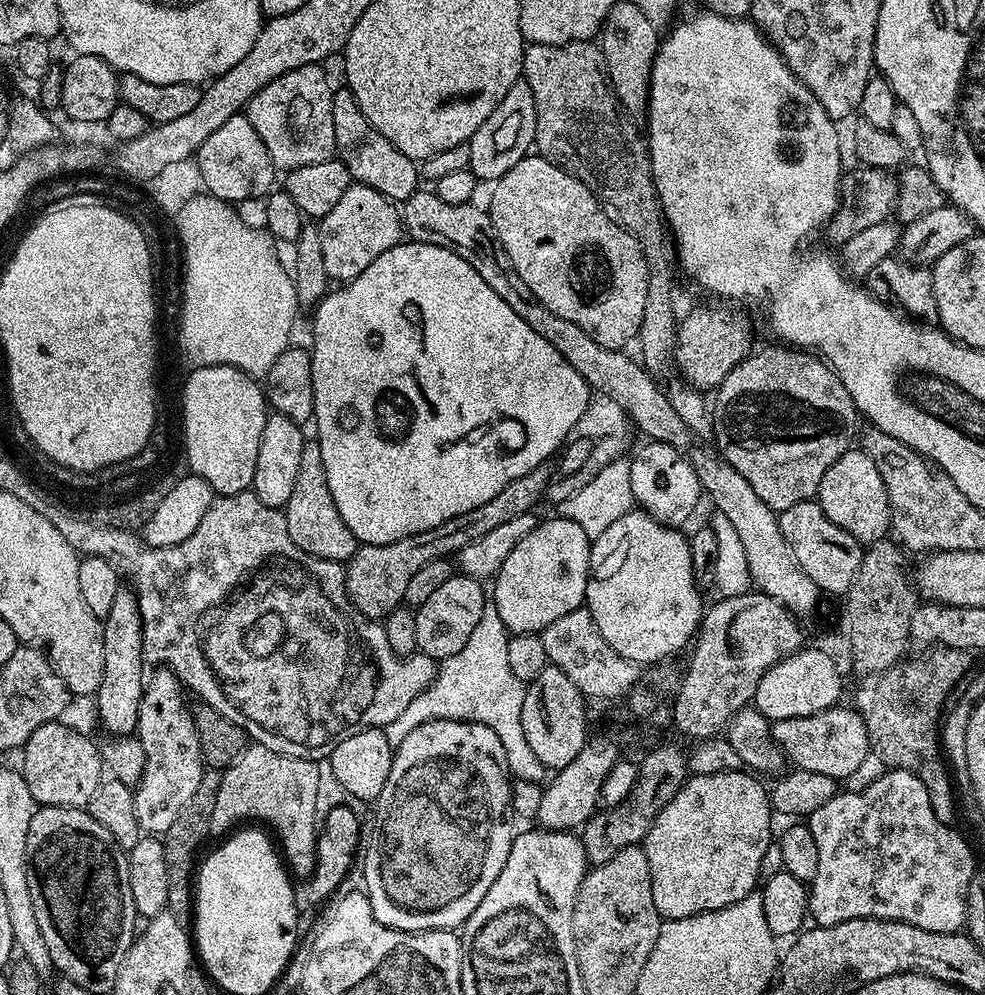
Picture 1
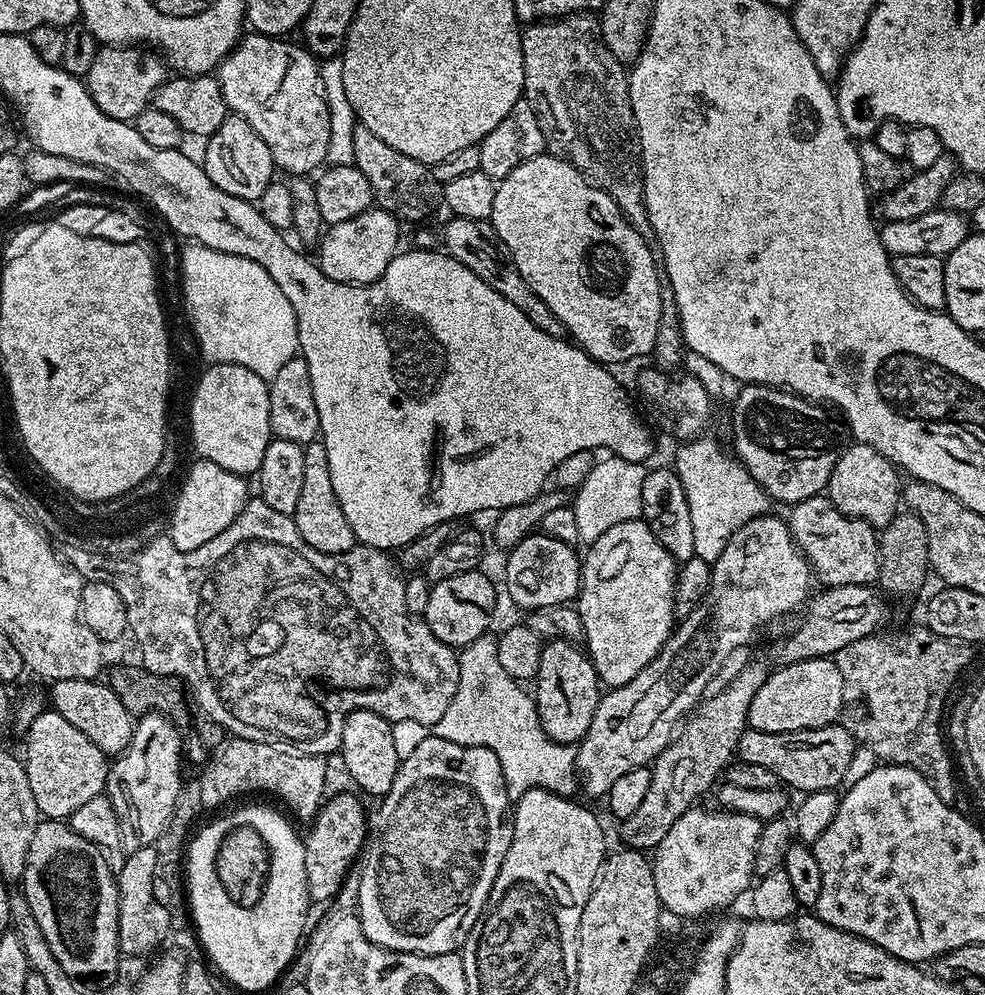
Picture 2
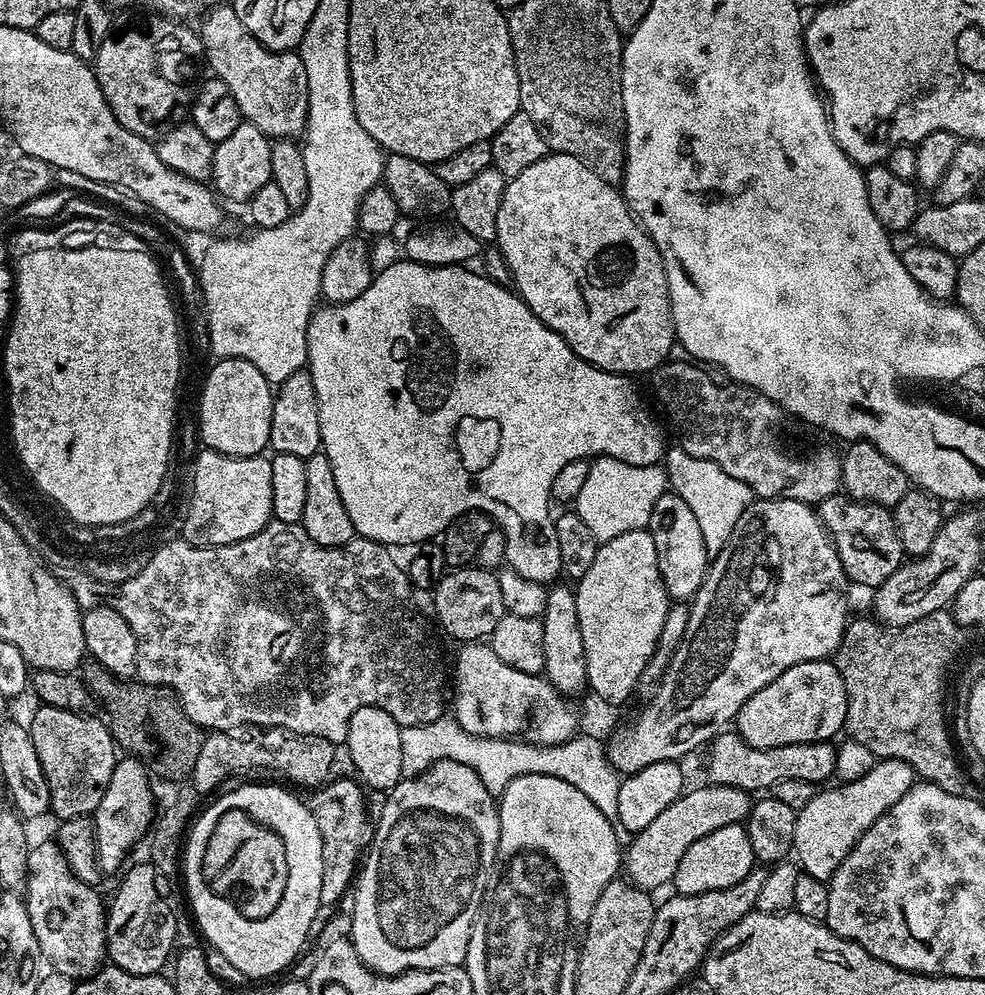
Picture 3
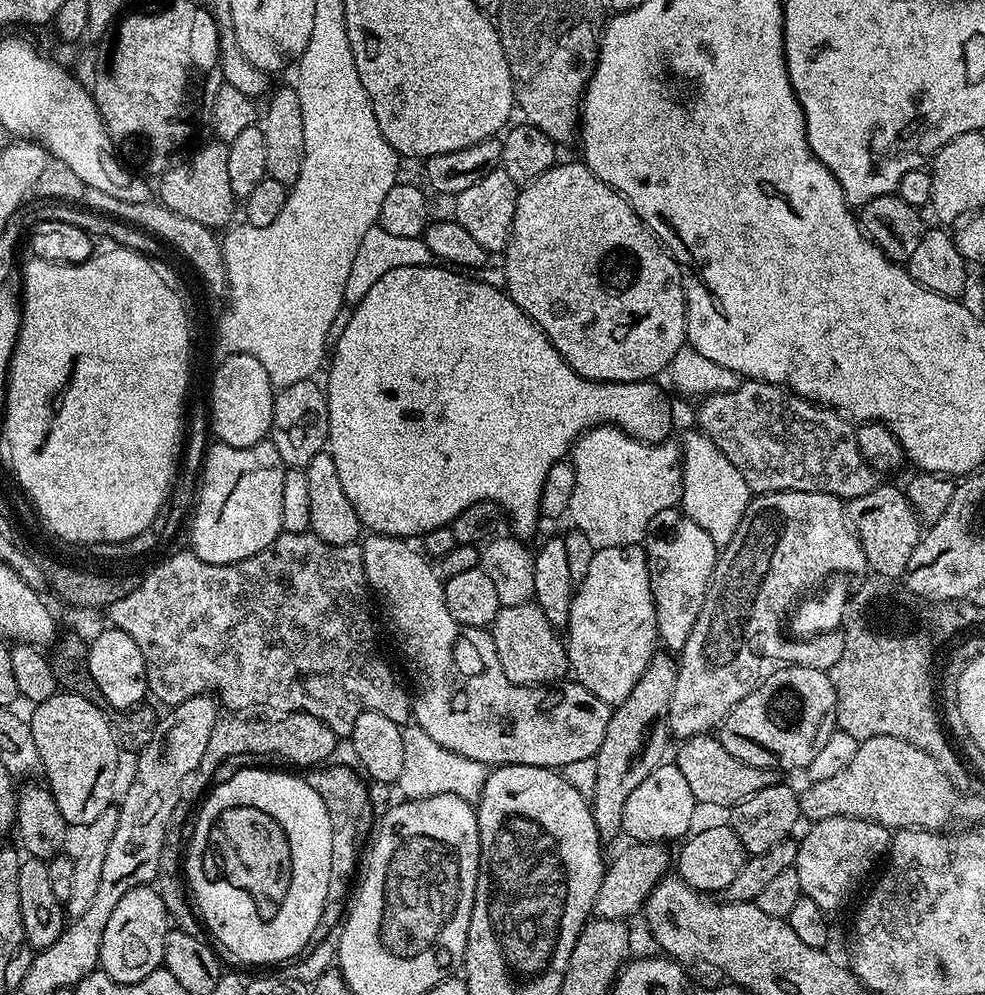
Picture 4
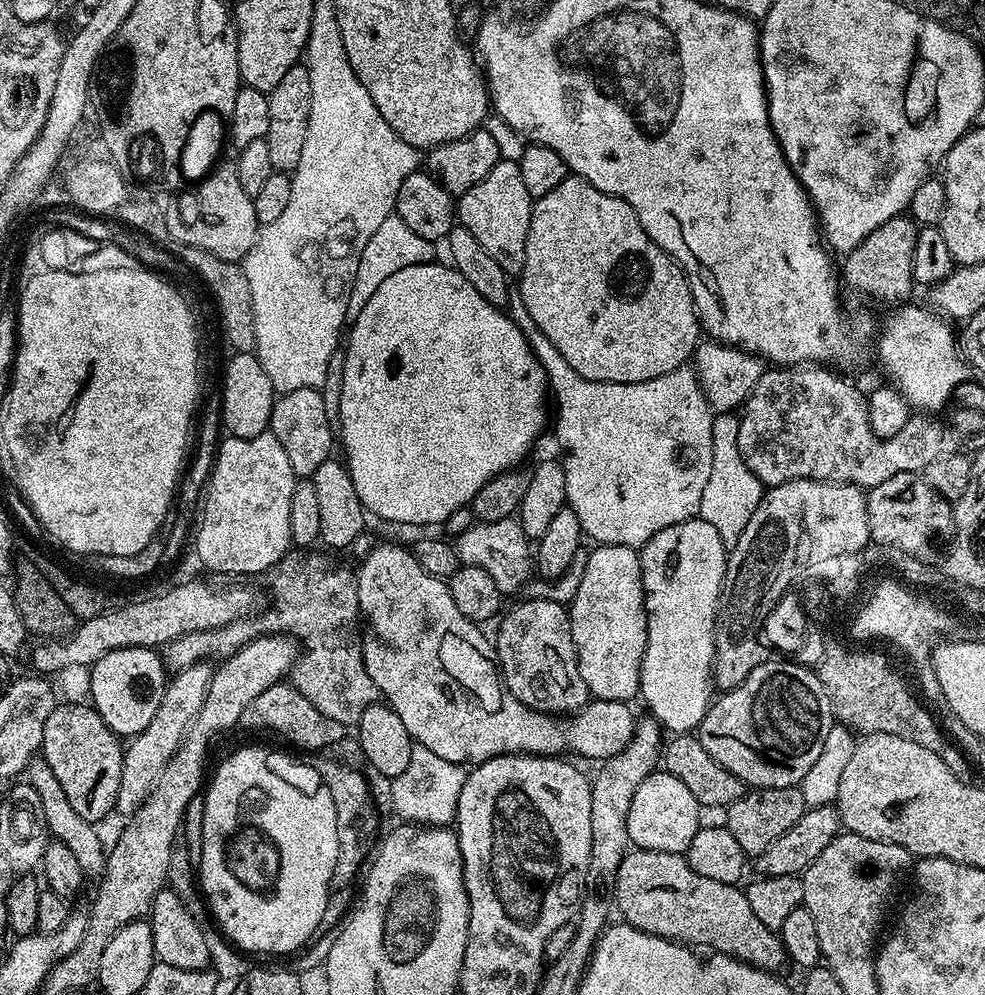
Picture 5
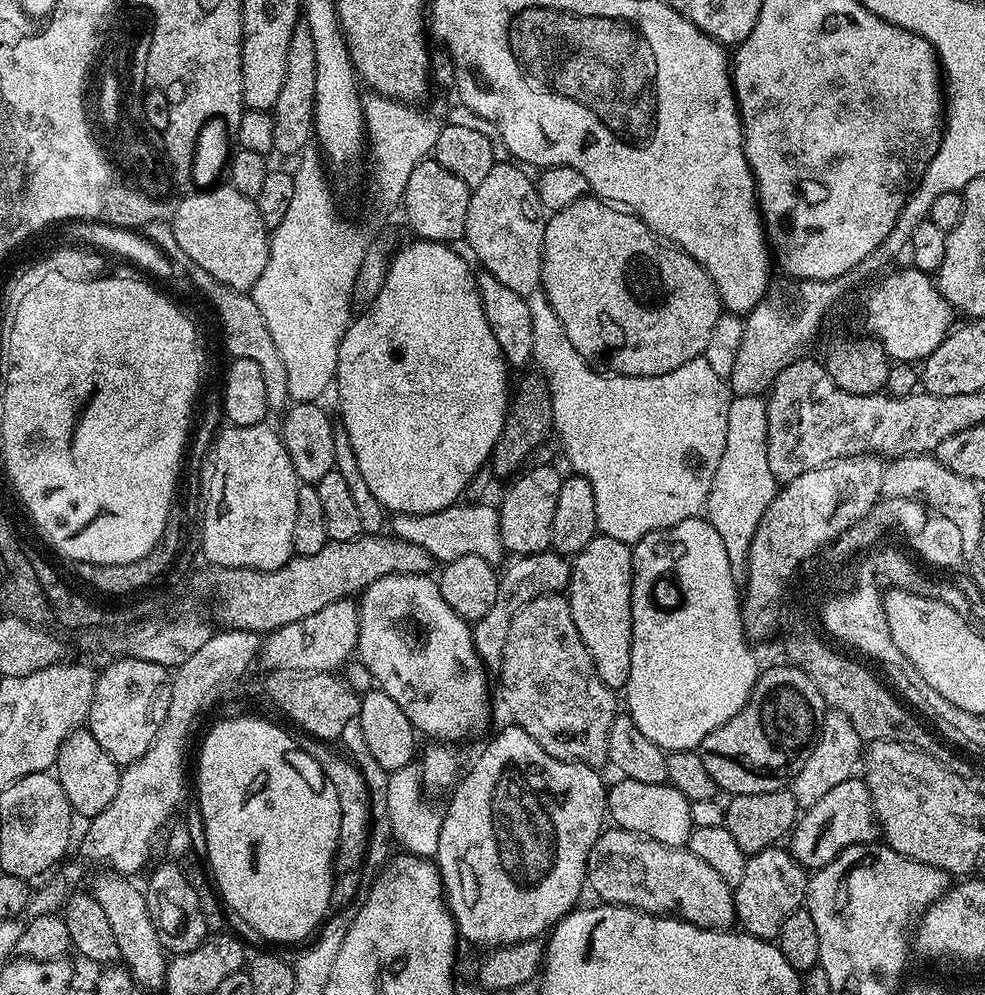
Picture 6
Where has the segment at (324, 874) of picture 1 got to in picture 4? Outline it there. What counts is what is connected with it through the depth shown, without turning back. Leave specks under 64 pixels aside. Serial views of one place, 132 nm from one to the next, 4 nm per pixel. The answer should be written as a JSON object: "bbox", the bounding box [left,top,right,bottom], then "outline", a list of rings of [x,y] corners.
{"bbox":[306,763,374,906],"outline":[[[336,763],[317,766],[311,769],[306,776],[308,784],[314,786],[314,790],[318,790],[318,794],[322,794],[322,802],[326,802],[326,810],[330,814],[332,845],[330,846],[328,904],[332,906],[347,894],[348,883],[351,880],[353,883],[358,872],[358,861],[361,859],[362,849],[374,828],[374,813],[368,797],[368,784],[365,777],[355,767],[353,767],[354,769],[347,768],[344,764]]]}

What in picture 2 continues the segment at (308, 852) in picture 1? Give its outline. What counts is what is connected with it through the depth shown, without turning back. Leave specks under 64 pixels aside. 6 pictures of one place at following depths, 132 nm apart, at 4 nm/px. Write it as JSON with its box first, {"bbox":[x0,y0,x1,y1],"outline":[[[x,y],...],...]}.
{"bbox":[198,738,328,822],"outline":[[[239,738],[225,739],[211,753],[210,759],[203,765],[204,773],[198,777],[202,790],[202,809],[220,808],[235,796],[248,796],[251,792],[269,792],[285,804],[283,807],[297,821],[300,819],[310,822],[316,817],[316,812],[326,799],[324,787],[328,784],[328,763],[323,756],[302,754],[289,744],[254,742]]]}

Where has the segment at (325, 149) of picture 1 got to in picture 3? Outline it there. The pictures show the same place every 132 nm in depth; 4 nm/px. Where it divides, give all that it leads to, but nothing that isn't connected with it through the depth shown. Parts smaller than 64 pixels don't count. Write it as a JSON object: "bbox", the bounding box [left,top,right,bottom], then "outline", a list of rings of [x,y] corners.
{"bbox":[198,2,308,140],"outline":[[[220,2],[216,7],[209,8],[203,13],[198,24],[198,35],[202,45],[203,59],[208,59],[208,64],[212,67],[211,75],[217,80],[226,82],[230,94],[234,94],[234,102],[238,102],[238,110],[241,117],[247,123],[258,126],[264,135],[269,138],[286,140],[296,138],[301,135],[308,121],[308,91],[306,90],[306,68],[302,66],[302,58],[295,51],[272,52],[238,18],[238,14],[233,10],[231,3]]]}

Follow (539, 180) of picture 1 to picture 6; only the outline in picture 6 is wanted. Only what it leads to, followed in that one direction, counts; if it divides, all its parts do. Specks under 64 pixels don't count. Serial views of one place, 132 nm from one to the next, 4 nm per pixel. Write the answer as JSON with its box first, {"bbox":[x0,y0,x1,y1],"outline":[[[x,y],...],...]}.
{"bbox":[540,195,722,376],"outline":[[[595,195],[584,196],[578,202],[570,202],[566,210],[558,210],[547,217],[544,225],[544,245],[542,246],[542,274],[540,275],[540,288],[546,294],[550,306],[554,306],[554,314],[558,314],[562,326],[566,330],[566,338],[582,354],[582,358],[593,366],[599,366],[609,373],[617,376],[657,376],[666,374],[670,370],[678,370],[682,362],[690,362],[694,358],[703,356],[710,334],[714,331],[720,316],[722,305],[720,295],[716,293],[714,282],[708,276],[708,271],[701,264],[694,262],[690,254],[683,252],[681,248],[665,242],[657,236],[647,224],[638,216],[632,215],[627,210],[621,210]]]}

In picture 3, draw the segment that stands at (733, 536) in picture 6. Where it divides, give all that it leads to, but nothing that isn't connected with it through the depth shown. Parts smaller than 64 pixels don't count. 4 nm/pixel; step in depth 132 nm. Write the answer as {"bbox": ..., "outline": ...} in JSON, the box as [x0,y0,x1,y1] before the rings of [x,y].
{"bbox":[662,446,753,558],"outline":[[[678,446],[667,449],[662,464],[667,471],[671,491],[675,492],[678,498],[682,498],[686,506],[690,506],[698,527],[702,529],[702,542],[706,542],[706,554],[709,558],[715,558],[726,546],[726,542],[730,542],[730,534],[734,534],[738,518],[742,518],[744,511],[753,502],[750,486],[746,486],[746,482],[738,482],[738,478],[730,478],[730,474],[726,474],[722,466],[709,460],[694,458]]]}

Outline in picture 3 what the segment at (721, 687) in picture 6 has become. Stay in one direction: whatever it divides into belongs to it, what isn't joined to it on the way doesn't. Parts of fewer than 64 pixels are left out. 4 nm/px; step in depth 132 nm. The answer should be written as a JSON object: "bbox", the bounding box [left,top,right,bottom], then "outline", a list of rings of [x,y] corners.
{"bbox":[646,490,710,602],"outline":[[[668,490],[650,514],[646,531],[654,538],[654,550],[658,550],[658,570],[669,597],[676,602],[688,602],[696,595],[708,573],[710,558],[706,554],[706,542],[702,542],[702,529],[694,519],[690,506],[682,502],[675,492]]]}

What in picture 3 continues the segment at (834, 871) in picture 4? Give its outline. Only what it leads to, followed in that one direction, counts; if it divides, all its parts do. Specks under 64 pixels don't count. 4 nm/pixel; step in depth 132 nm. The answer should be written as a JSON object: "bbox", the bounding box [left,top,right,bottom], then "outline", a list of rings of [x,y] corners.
{"bbox":[792,759,914,881],"outline":[[[877,759],[872,769],[856,781],[846,781],[837,783],[837,788],[828,788],[817,791],[816,795],[810,798],[810,802],[806,802],[806,806],[798,809],[796,821],[794,822],[794,842],[792,843],[792,852],[797,865],[806,874],[810,874],[814,878],[822,881],[829,881],[834,874],[834,870],[838,870],[838,866],[842,862],[842,858],[846,858],[846,854],[850,854],[850,850],[858,842],[858,838],[862,838],[862,834],[866,834],[866,830],[870,830],[870,826],[874,826],[874,822],[878,822],[878,818],[882,814],[886,814],[886,810],[890,810],[894,806],[894,802],[898,802],[898,798],[902,798],[902,794],[906,794],[906,790],[910,790],[914,783],[914,773],[911,766],[901,760],[885,760]]]}

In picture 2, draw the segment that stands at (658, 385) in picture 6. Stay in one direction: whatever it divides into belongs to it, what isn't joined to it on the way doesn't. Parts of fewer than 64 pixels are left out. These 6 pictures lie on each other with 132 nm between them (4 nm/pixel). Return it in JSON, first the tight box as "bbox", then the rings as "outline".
{"bbox":[570,455,646,545],"outline":[[[609,455],[608,460],[597,459],[594,470],[590,470],[590,478],[575,489],[574,499],[570,507],[578,522],[578,534],[585,545],[592,544],[610,526],[618,526],[618,522],[630,522],[642,516],[642,484],[646,475],[644,464],[626,462],[621,456]]]}

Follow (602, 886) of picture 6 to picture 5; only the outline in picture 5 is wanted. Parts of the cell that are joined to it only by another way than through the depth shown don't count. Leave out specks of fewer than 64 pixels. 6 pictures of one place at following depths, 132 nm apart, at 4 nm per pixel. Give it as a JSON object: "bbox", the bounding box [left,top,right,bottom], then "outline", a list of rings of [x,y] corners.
{"bbox":[614,848,786,972],"outline":[[[636,848],[624,857],[622,866],[618,866],[616,879],[616,895],[614,908],[621,912],[623,923],[633,924],[646,934],[661,936],[667,940],[675,940],[681,944],[697,946],[705,944],[708,950],[721,956],[733,956],[756,968],[765,968],[768,972],[780,970],[786,964],[784,943],[773,929],[762,926],[762,921],[750,910],[748,893],[743,887],[714,882],[714,878],[702,878],[688,865],[687,859],[678,852],[659,852]]]}

